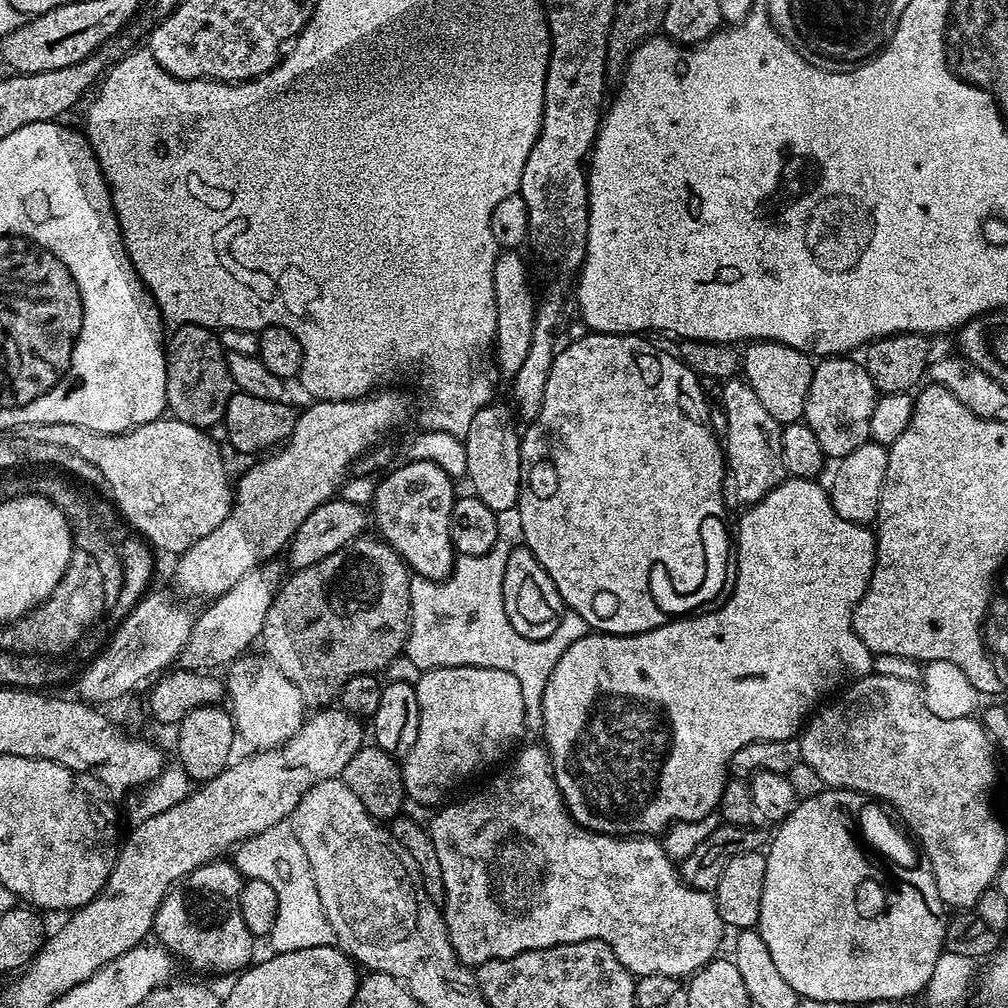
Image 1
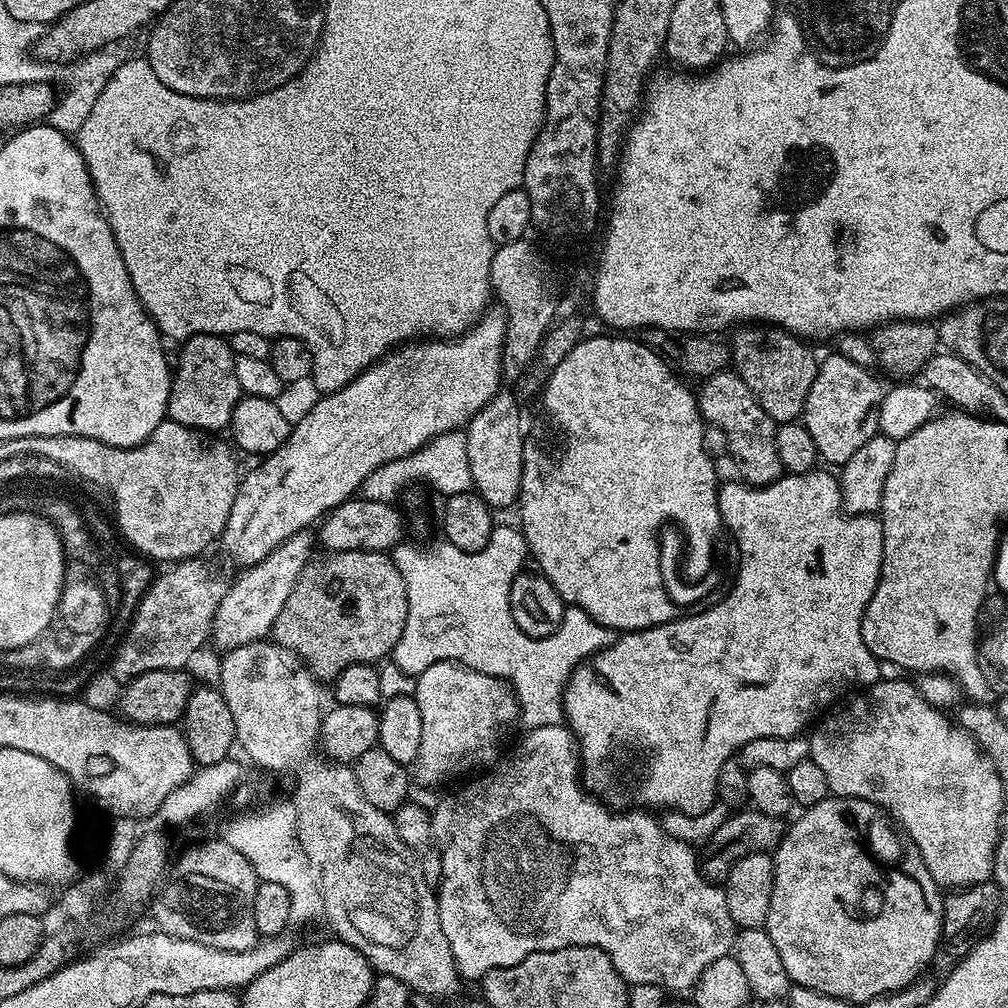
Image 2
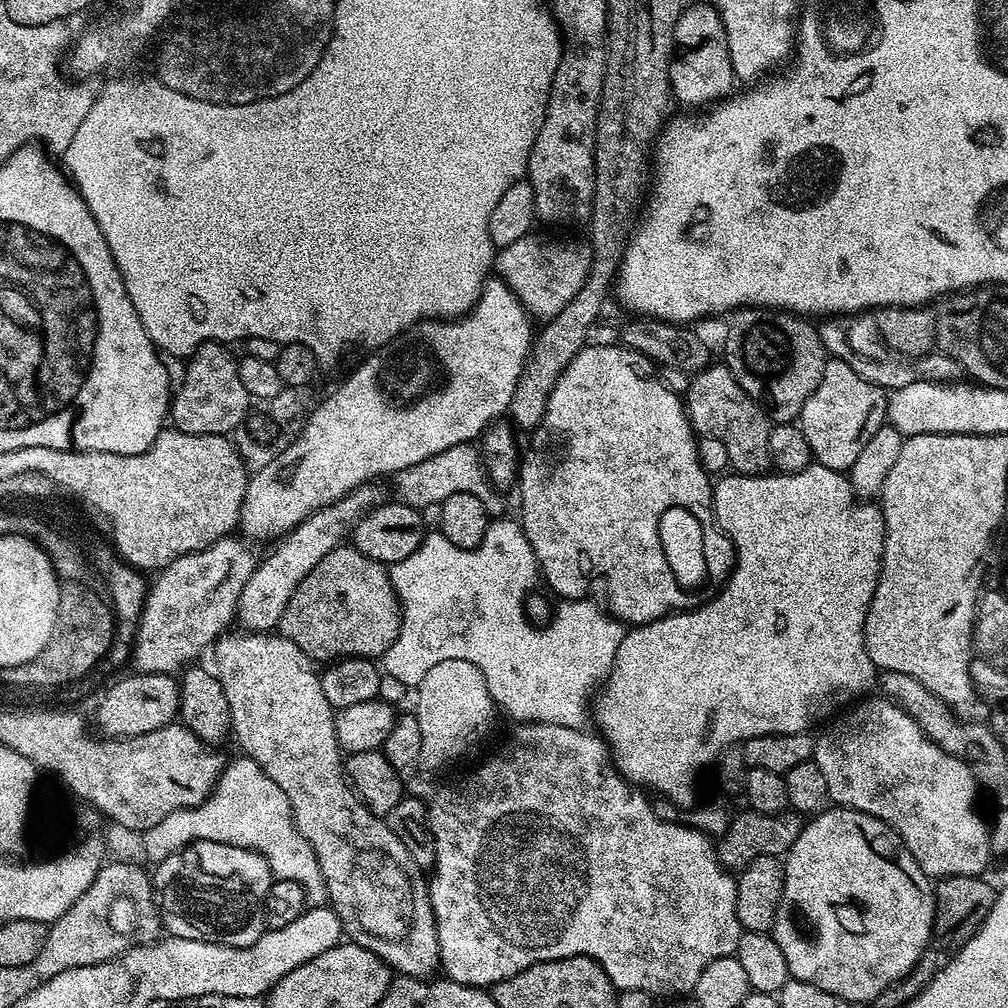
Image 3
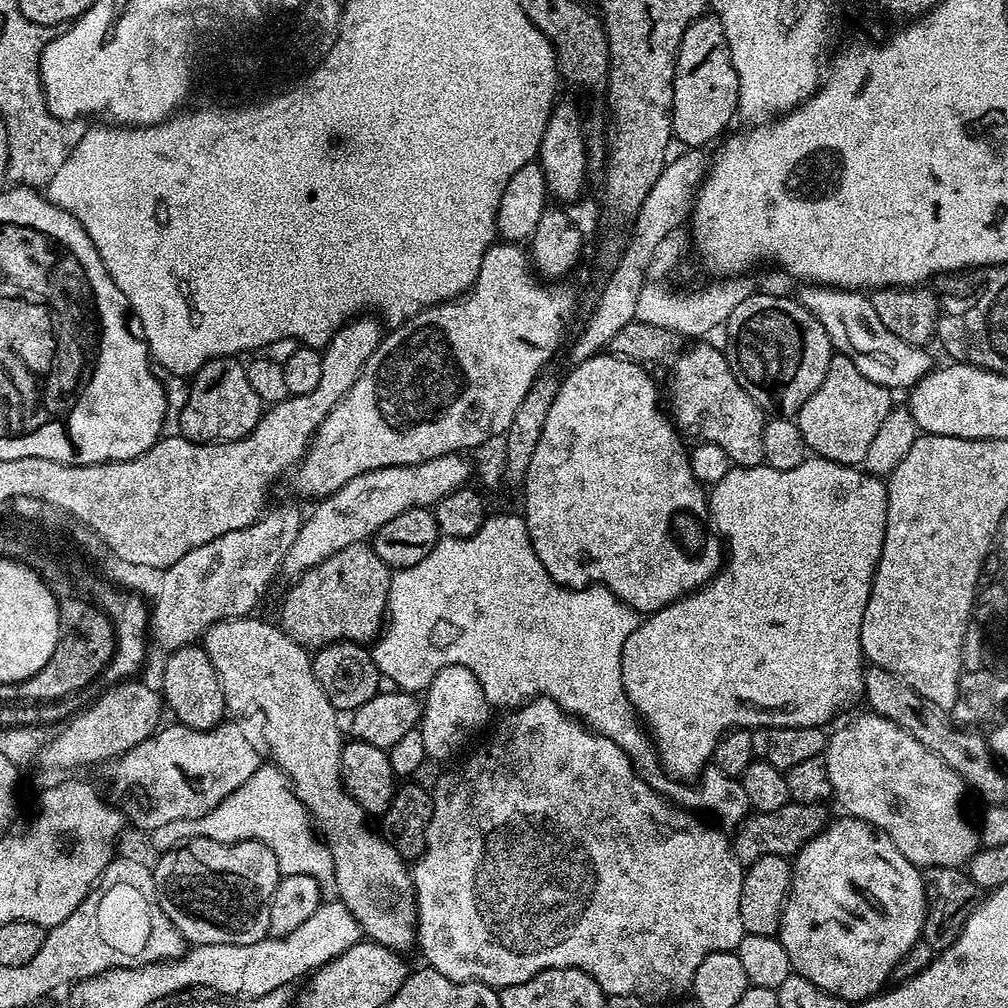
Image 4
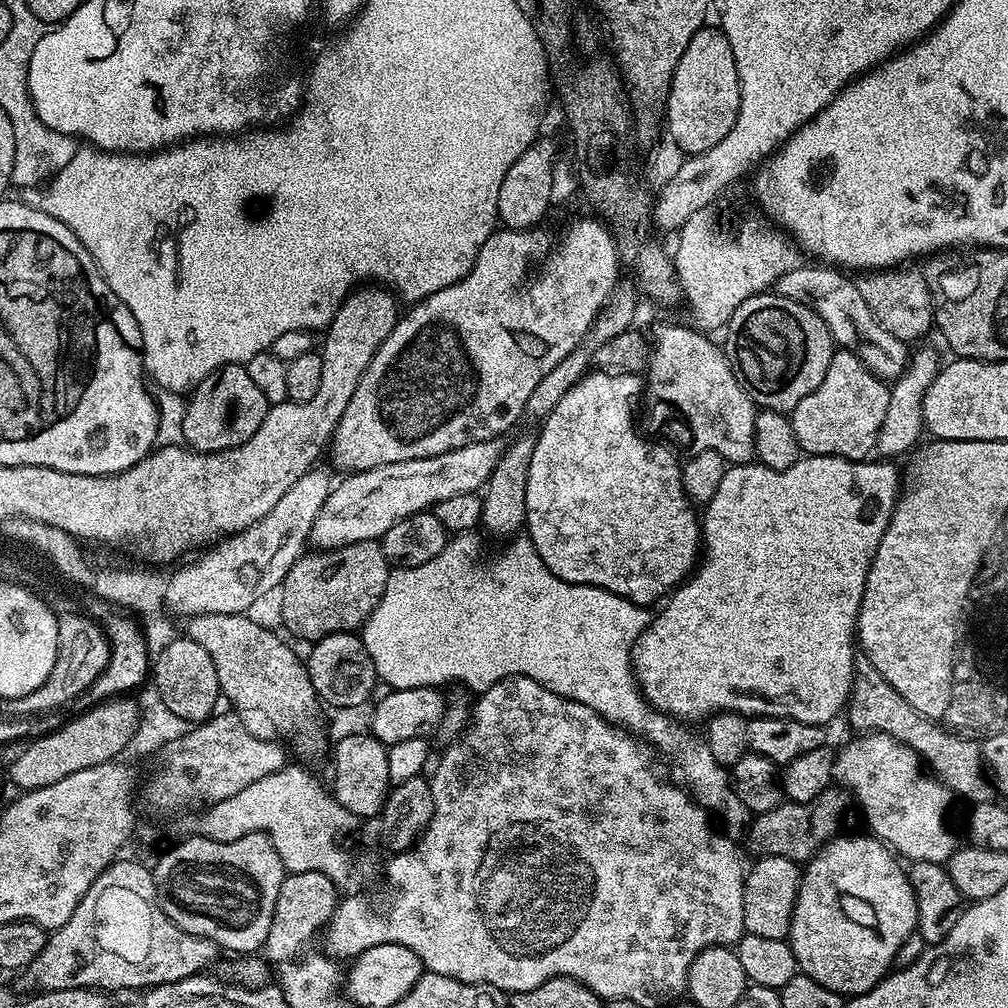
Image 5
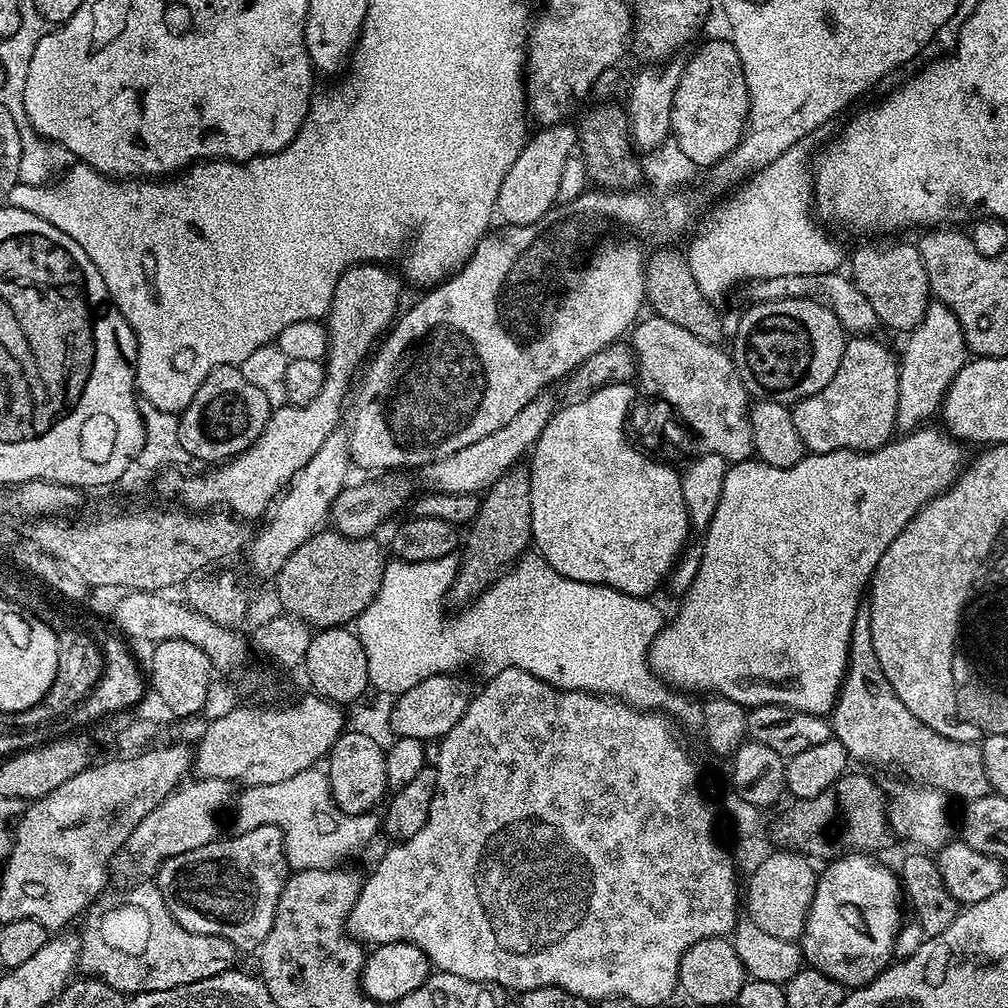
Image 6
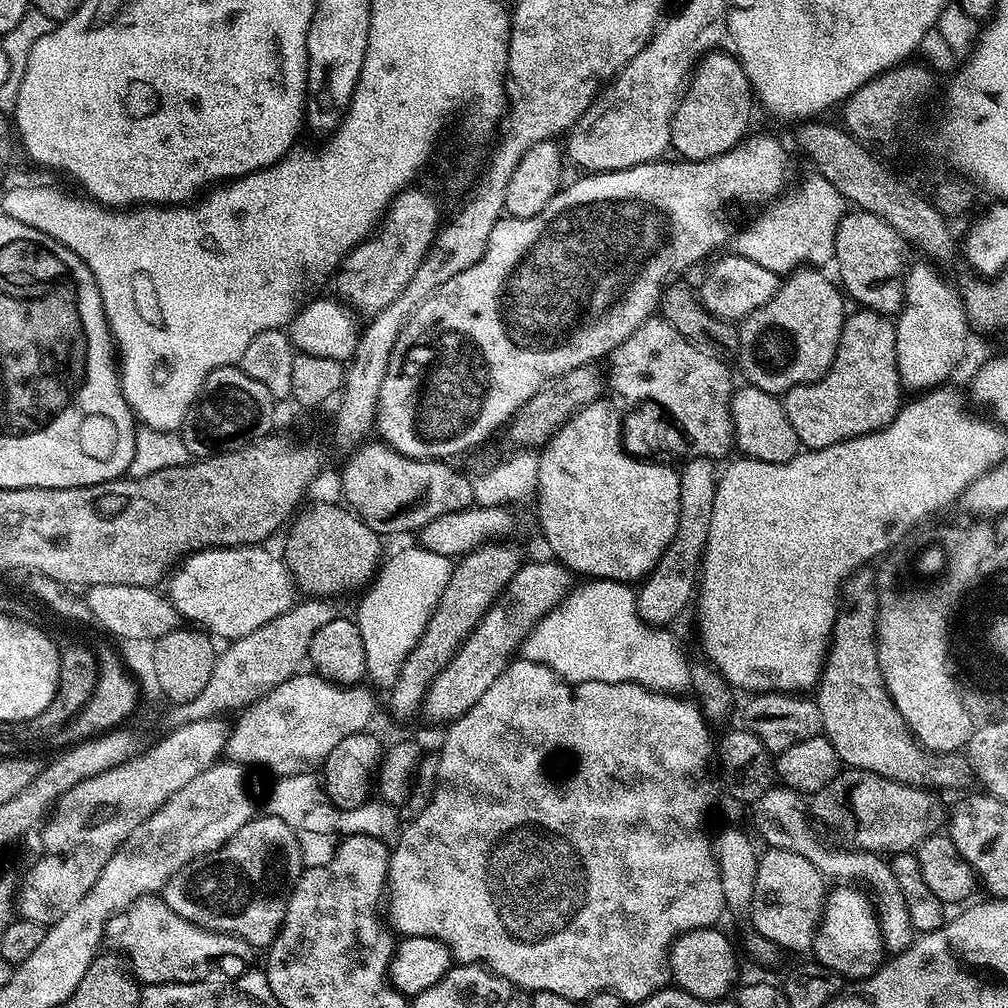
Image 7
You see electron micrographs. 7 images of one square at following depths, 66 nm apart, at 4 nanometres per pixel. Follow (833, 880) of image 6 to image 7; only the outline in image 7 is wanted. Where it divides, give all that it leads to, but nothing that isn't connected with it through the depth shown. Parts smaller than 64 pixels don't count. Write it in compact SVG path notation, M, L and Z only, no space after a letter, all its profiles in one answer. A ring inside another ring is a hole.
M836 888L833 892L831 889L824 901L811 951L816 952L815 959L821 966L849 981L873 976L886 956L873 901L869 897L867 900L856 888Z

